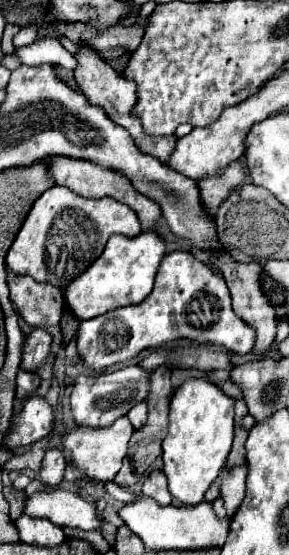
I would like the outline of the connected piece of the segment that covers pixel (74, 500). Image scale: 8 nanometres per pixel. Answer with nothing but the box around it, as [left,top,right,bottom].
[22,490,96,530]

